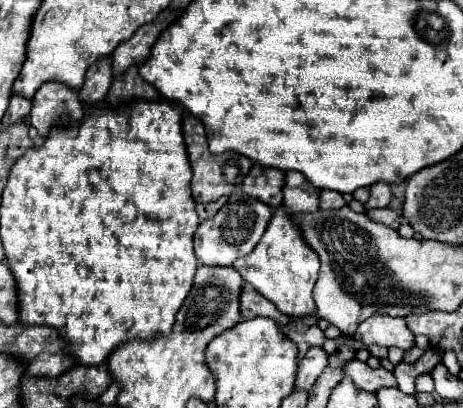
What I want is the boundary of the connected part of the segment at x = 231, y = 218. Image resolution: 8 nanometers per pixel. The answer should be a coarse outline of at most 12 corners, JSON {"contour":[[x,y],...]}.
{"contour":[[241,189],[195,233],[205,265],[233,265],[263,237],[271,207]]}

